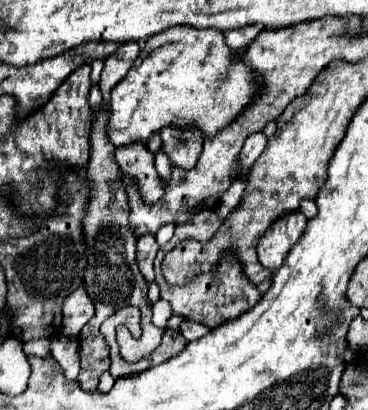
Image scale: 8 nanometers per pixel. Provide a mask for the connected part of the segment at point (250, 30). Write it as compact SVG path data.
M258 23L258 25L254 25L254 27L240 27L238 31L230 31L230 33L226 33L226 45L228 45L230 49L234 49L234 51L244 49L244 47L250 45L250 41L252 41L262 29L264 29L264 27Z

